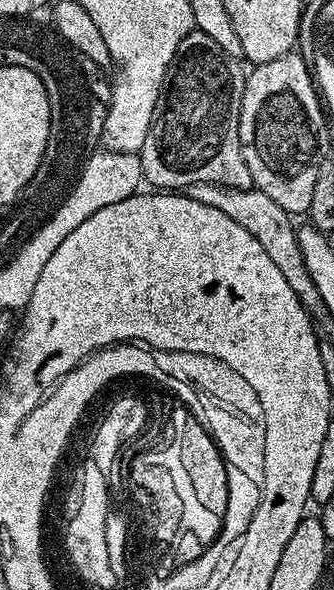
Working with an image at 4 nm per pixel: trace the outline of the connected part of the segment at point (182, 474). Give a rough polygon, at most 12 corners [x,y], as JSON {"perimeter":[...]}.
{"perimeter":[[187,406],[138,455],[179,568],[220,533],[228,468]]}

